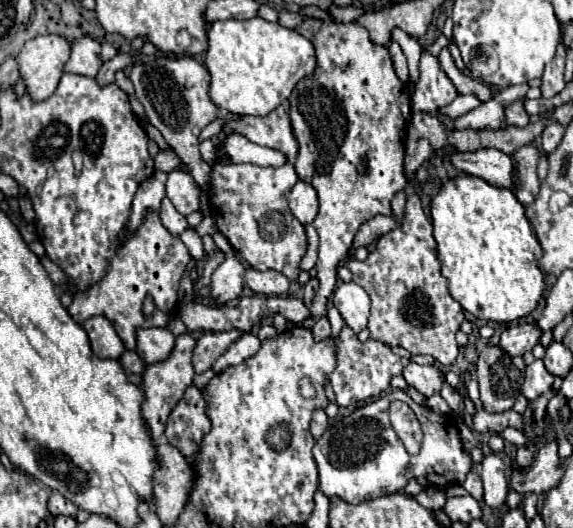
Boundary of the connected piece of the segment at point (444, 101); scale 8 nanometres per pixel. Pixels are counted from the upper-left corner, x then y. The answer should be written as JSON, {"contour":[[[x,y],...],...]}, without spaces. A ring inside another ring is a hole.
{"contour":[[[422,52],[420,76],[416,80],[416,92],[412,96],[412,112],[430,112],[448,106],[456,98],[456,88],[450,78],[440,70],[436,56]]]}

